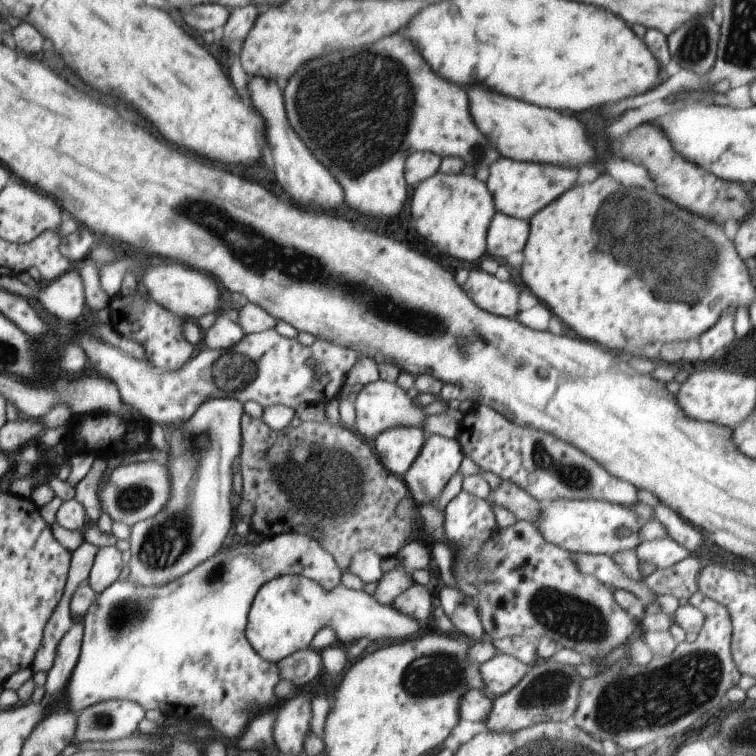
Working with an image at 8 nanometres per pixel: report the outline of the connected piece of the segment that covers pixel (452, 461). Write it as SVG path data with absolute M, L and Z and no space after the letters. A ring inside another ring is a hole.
M439 434L427 435L419 458L404 475L418 507L424 506L420 502L430 502L440 494L446 482L460 468L460 462L462 452L458 442Z

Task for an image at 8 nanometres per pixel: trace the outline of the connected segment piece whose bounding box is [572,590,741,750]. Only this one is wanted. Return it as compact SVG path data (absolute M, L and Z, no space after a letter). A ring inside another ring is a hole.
M699 590L688 600L688 605L698 607L704 614L704 624L698 630L698 636L694 642L683 641L676 646L676 650L670 656L656 656L646 665L631 665L620 672L602 672L598 675L585 678L582 684L581 703L578 710L572 716L573 723L590 734L600 734L600 740L612 740L612 733L618 732L614 738L622 748L626 750L636 750L644 746L650 738L652 732L648 734L648 728L660 728L666 724L678 726L678 730L689 730L693 728L700 719L718 707L726 707L728 700L725 695L730 688L738 684L741 671L735 663L731 654L731 639L734 635L734 623L731 615L711 597L704 596Z

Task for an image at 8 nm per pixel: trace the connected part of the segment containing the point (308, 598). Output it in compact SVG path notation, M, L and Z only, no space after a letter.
M302 575L275 578L263 586L250 617L248 638L260 656L276 663L310 648L318 632L324 628L331 627L337 643L343 647L362 639L370 642L406 640L414 638L414 634L420 630L418 620L404 616L403 612L396 612L392 605L380 604L365 591L348 589L339 584L332 588L332 592L328 592L328 588L324 588L320 581Z

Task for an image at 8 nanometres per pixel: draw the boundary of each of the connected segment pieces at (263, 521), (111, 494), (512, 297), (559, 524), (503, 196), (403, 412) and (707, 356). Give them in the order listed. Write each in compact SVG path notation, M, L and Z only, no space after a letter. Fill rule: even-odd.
M250 415L244 420L243 429L244 496L254 504L252 516L253 530L264 537L280 536L292 532L308 534L329 547L340 568L350 566L350 560L360 550L374 550L380 558L396 557L406 546L412 524L396 516L398 502L408 496L404 480L390 474L388 468L380 464L370 446L362 444L354 431L342 424L304 421L298 427L290 425L280 431L272 428L263 417L257 419Z
M134 462L114 469L108 483L100 484L99 496L103 512L110 514L114 521L121 521L135 527L145 520L155 519L170 504L170 490L175 488L175 478L167 464L160 462Z
M481 269L470 270L464 288L472 292L472 300L496 316L516 318L518 313L518 288L512 282L500 282L495 275Z
M554 500L541 505L544 510L535 527L548 541L568 552L614 556L640 546L637 514L627 505L599 500Z
M500 157L490 166L488 174L485 175L485 181L494 194L496 208L500 213L529 221L544 206L548 206L558 196L571 190L576 184L576 170L562 168L558 164L522 162Z
M378 379L376 382L359 388L354 404L357 418L356 431L360 432L362 436L366 436L370 442L390 428L416 426L416 428L423 429L428 420L428 415L421 408L416 408L412 404L406 391L400 390L392 381Z
M726 312L714 327L699 336L698 341L701 348L699 362L722 360L724 358L728 346L736 338L734 323L735 316L730 314L730 312Z

